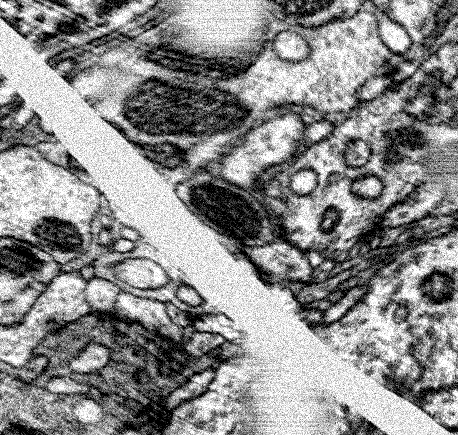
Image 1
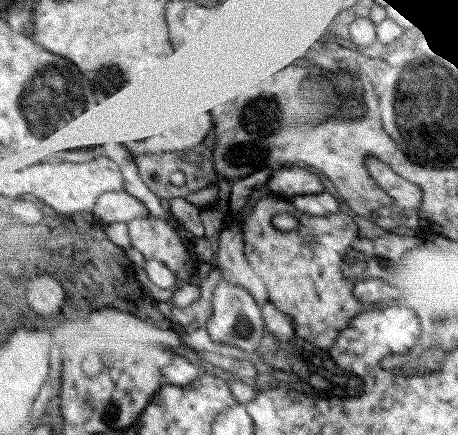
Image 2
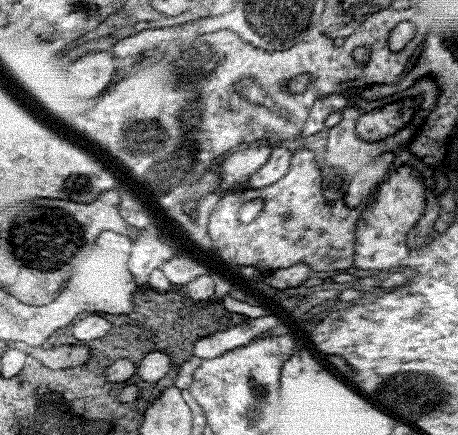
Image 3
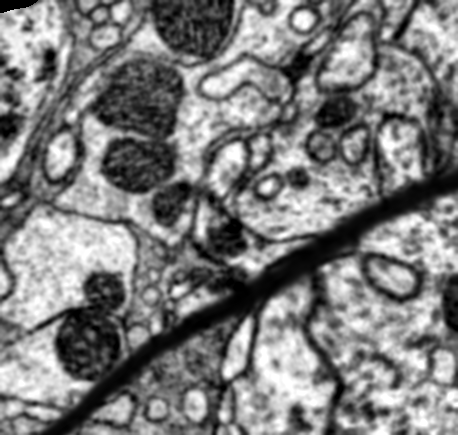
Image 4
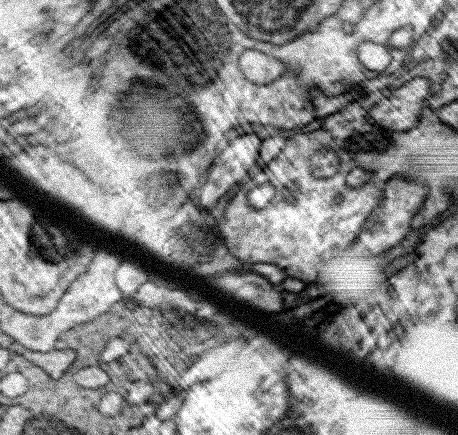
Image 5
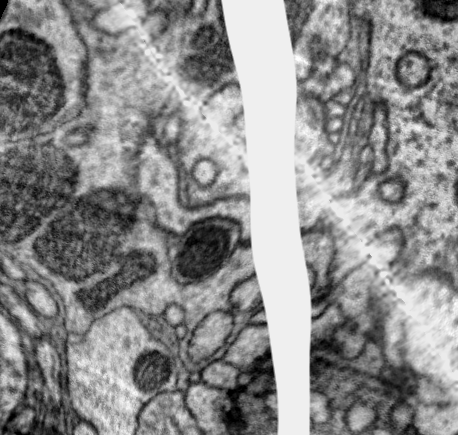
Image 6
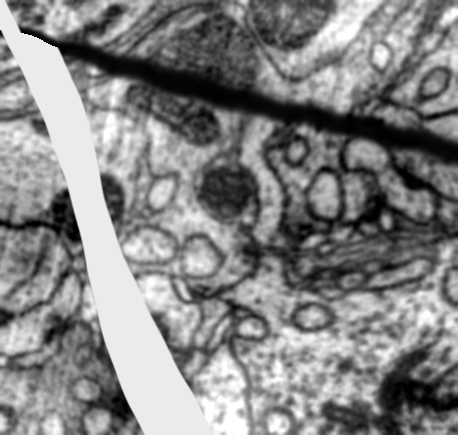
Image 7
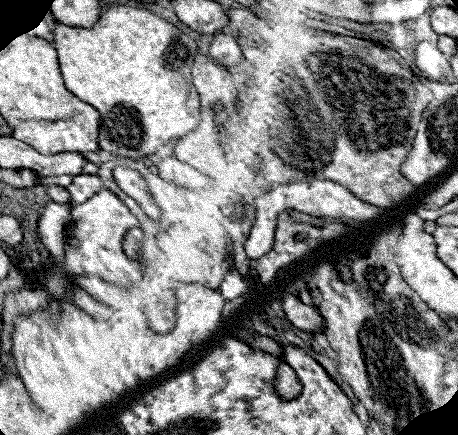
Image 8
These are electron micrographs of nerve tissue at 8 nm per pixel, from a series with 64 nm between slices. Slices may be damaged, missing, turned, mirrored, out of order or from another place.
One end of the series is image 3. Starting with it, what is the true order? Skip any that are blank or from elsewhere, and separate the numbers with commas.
3, 2, 4, 5, 1, 6, 7, 8

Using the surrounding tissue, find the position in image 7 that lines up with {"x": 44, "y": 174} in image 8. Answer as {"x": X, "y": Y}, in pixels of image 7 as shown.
{"x": 64, "y": 323}

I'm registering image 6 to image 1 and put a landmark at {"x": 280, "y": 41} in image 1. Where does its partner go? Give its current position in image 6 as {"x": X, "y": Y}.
{"x": 71, "y": 140}

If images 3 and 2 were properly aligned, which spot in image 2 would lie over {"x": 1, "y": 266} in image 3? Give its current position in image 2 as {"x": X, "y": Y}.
{"x": 0, "y": 95}

